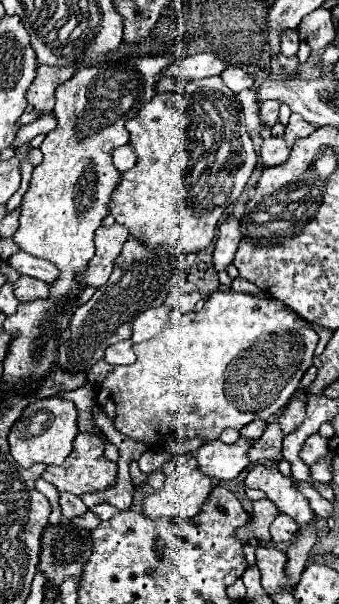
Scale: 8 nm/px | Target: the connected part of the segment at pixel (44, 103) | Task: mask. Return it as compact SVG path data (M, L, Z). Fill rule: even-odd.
M40 65L36 67L36 77L26 93L28 103L38 111L38 113L50 113L54 109L54 91L58 85L68 81L76 71L76 65L68 67L46 67Z

